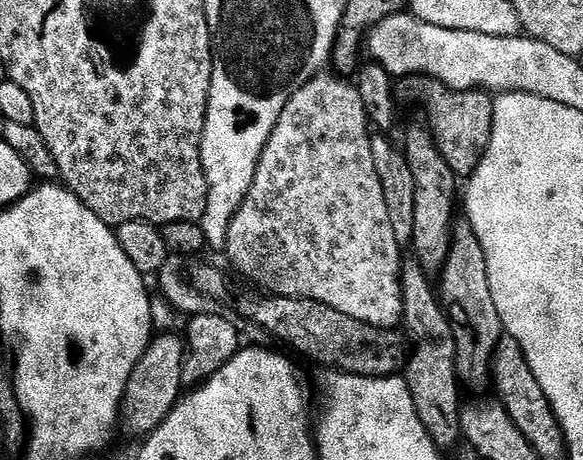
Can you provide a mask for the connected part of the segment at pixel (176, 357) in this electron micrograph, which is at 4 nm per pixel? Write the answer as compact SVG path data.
M174 334L155 335L151 345L141 355L137 367L133 367L133 375L129 375L129 383L125 387L123 407L121 410L122 428L127 428L138 439L146 438L165 418L171 414L171 408L184 396L185 386L181 379L183 370L183 354L185 341L182 336Z

